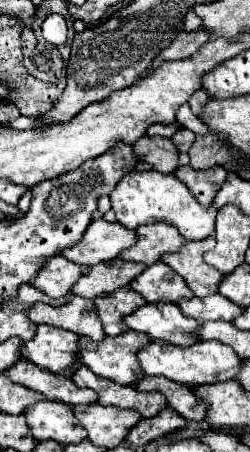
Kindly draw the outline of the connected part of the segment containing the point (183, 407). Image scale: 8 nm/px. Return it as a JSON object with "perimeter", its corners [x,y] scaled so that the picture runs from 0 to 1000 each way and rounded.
{"perimeter":[[[572,832],[548,841],[548,863],[636,863],[660,881],[668,894],[716,912],[748,929],[820,929],[820,907],[828,894],[796,885],[756,854],[708,850],[660,832]]]}

